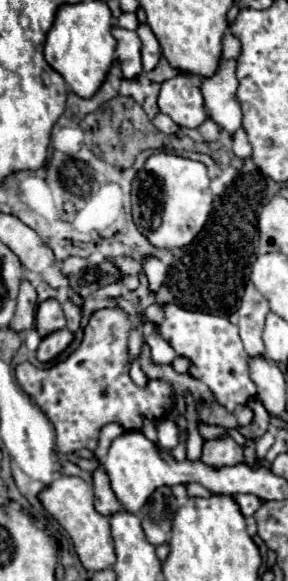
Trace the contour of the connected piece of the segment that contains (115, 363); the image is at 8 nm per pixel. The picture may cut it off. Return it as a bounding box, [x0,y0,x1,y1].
[16,308,174,454]

